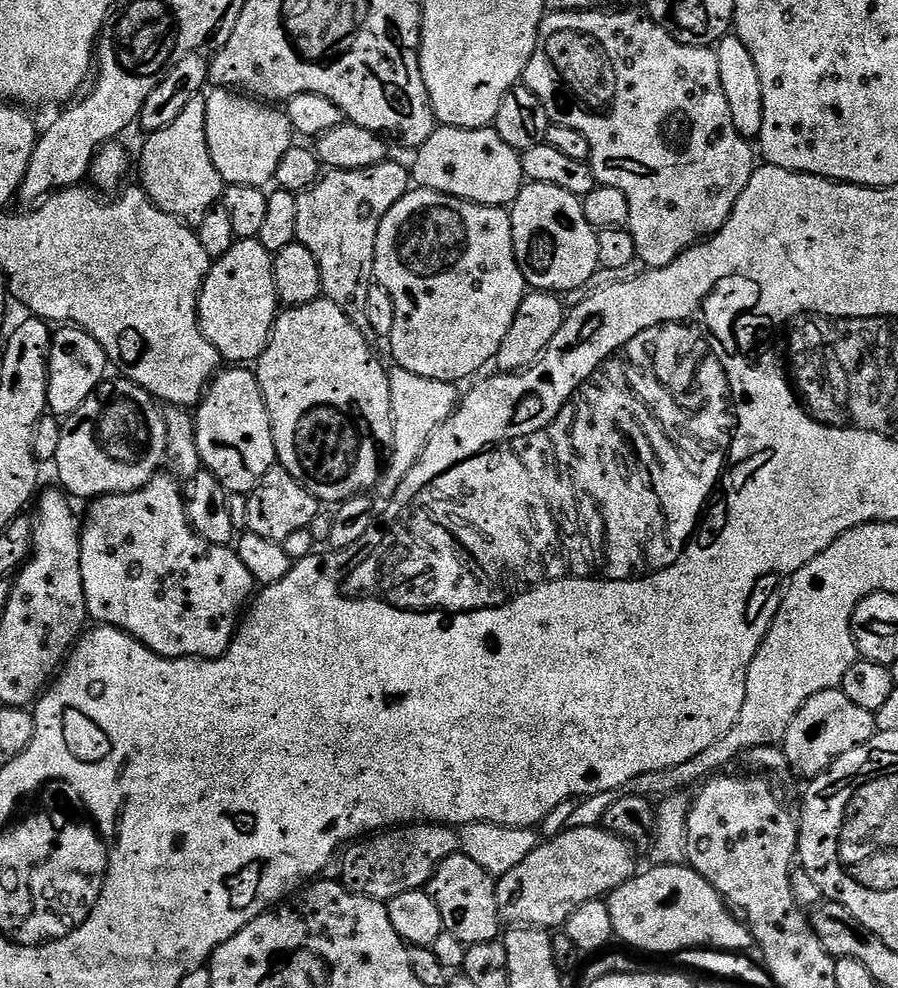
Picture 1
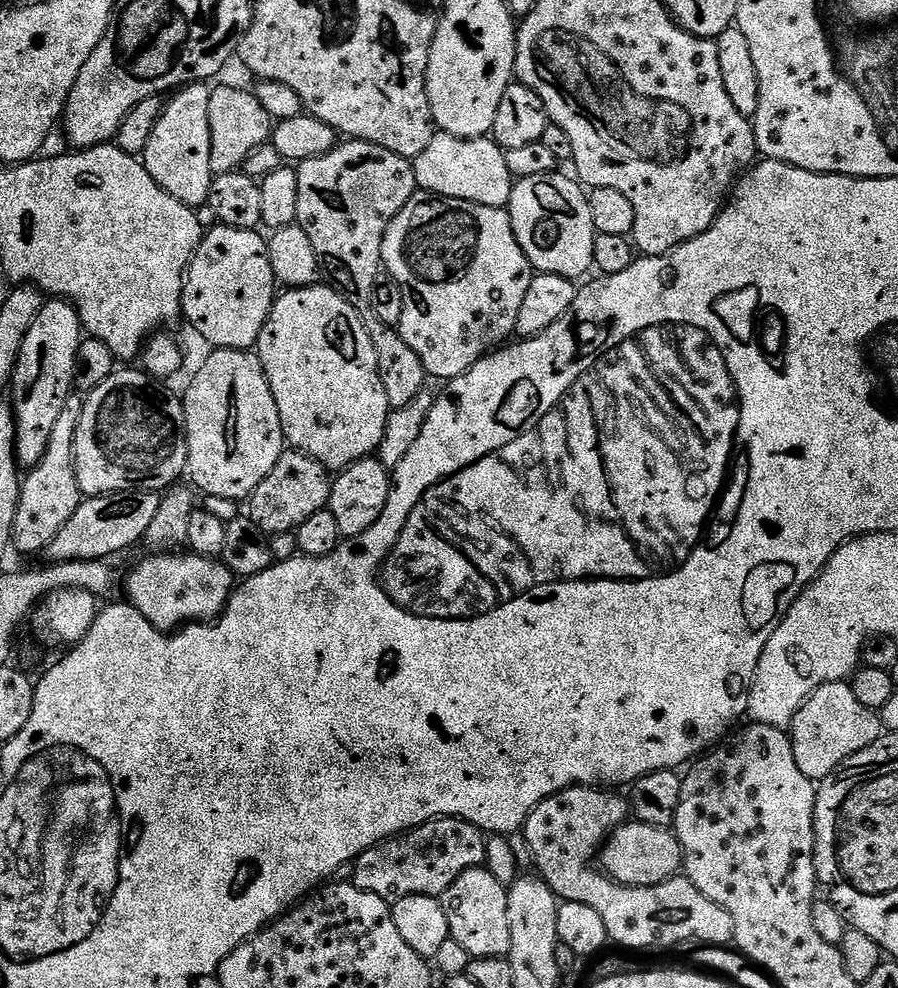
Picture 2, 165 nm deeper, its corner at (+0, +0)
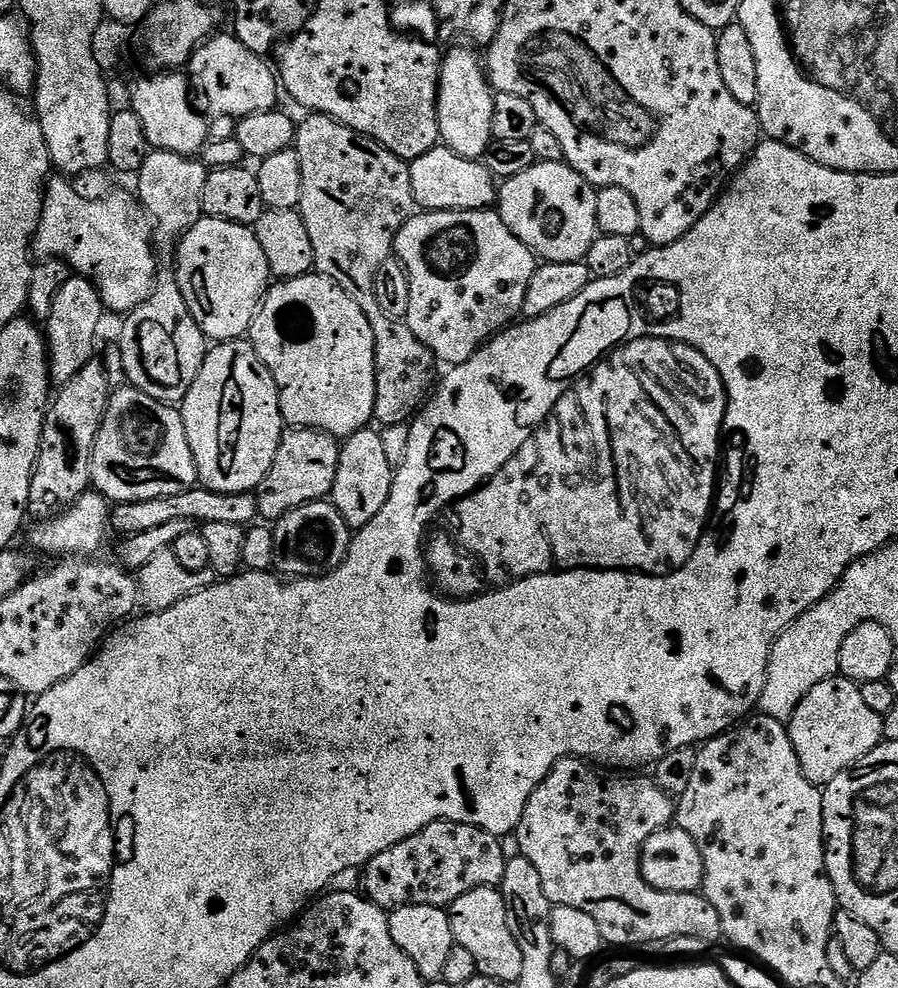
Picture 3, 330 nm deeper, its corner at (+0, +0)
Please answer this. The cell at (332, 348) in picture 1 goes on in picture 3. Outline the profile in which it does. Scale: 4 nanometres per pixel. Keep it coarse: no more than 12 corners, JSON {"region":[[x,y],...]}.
{"region":[[328,276],[273,283],[250,343],[285,425],[373,423],[374,330]]}

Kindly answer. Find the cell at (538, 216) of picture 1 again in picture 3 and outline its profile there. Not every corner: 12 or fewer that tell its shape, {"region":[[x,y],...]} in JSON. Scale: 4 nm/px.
{"region":[[563,164],[503,181],[498,211],[544,262],[583,261],[597,189]]}

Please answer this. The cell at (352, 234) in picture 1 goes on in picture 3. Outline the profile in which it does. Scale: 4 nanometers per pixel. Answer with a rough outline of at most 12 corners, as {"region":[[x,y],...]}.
{"region":[[319,114],[294,151],[314,268],[366,314],[375,423],[408,424],[438,361],[374,294],[417,211],[412,170]]}

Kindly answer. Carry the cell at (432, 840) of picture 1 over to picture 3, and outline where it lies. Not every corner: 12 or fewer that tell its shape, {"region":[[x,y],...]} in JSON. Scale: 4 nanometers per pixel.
{"region":[[435,820],[362,869],[379,908],[447,909],[506,874],[501,837]]}

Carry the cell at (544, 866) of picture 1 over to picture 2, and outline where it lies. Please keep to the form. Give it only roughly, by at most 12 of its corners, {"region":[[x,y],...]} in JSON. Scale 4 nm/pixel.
{"region":[[639,822],[611,829],[599,867],[627,888],[681,871],[669,829]]}

